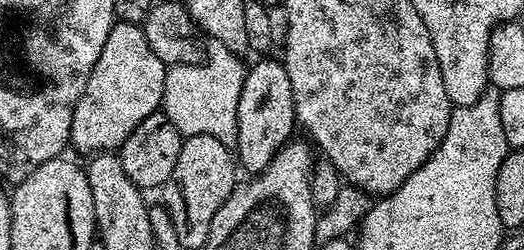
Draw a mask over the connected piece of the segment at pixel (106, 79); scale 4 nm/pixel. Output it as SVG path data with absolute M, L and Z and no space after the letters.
M116 21L110 35L106 39L106 47L102 47L102 55L98 55L98 63L90 71L90 79L86 79L86 91L82 99L78 99L78 107L74 107L74 119L68 136L71 148L80 153L95 155L119 150L122 143L151 113L157 112L163 103L164 75L166 66L154 51L150 51L150 43L146 43L146 35L140 25L131 25L125 21Z

